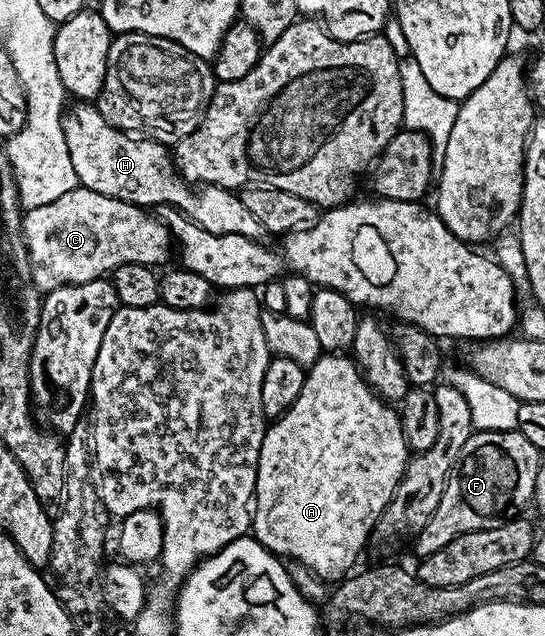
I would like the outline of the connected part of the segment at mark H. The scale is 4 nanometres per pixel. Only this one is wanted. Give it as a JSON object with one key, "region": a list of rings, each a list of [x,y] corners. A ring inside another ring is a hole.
{"region":[[[76,103],[72,114],[63,118],[66,147],[70,151],[70,163],[74,163],[77,182],[90,191],[98,191],[98,195],[110,195],[114,199],[131,201],[141,207],[171,207],[179,209],[185,217],[189,217],[195,225],[213,231],[256,231],[260,229],[258,219],[250,215],[246,203],[242,203],[240,193],[222,189],[218,185],[205,185],[193,188],[176,171],[173,154],[169,146],[158,141],[141,139],[123,129],[116,129],[96,110],[95,104]]]}

